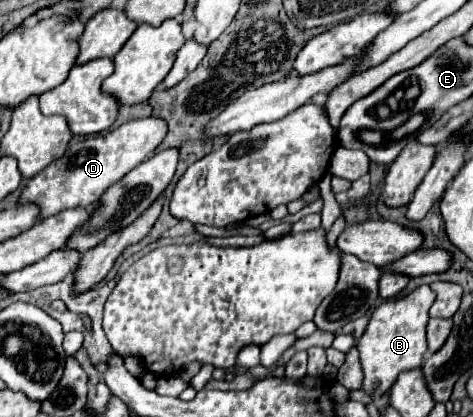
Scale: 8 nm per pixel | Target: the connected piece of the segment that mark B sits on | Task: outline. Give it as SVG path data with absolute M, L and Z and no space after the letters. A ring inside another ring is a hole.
M419 286L411 294L399 300L387 300L371 314L369 326L365 334L359 338L357 348L361 356L361 366L365 372L361 390L369 394L373 400L379 400L389 388L395 384L397 376L407 370L421 368L427 356L427 340L425 340L425 326L427 326L427 312L435 300L435 292L429 286Z

